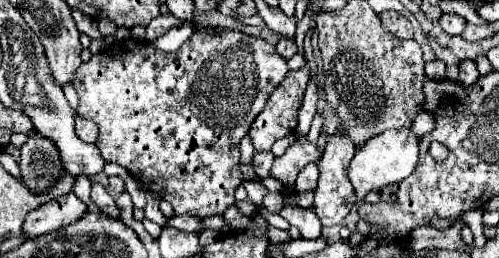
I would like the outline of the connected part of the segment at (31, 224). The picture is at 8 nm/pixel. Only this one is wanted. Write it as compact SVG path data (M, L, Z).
M73 192L67 196L59 196L57 200L47 202L27 214L23 222L23 236L37 238L41 234L55 232L57 228L77 222L83 212L87 212L87 206Z

